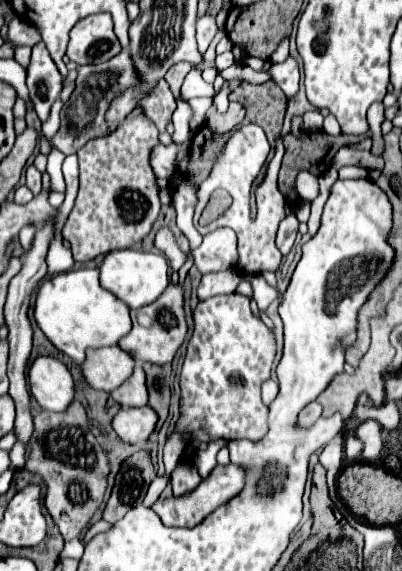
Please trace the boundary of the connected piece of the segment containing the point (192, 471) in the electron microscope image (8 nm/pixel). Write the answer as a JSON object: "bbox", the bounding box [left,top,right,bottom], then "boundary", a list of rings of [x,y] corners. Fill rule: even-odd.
{"bbox":[172,465,200,497],"boundary":[[[176,465],[174,471],[172,471],[172,489],[174,489],[174,495],[180,497],[188,491],[192,491],[198,483],[200,483],[200,475],[198,475],[198,469],[196,465]]]}

